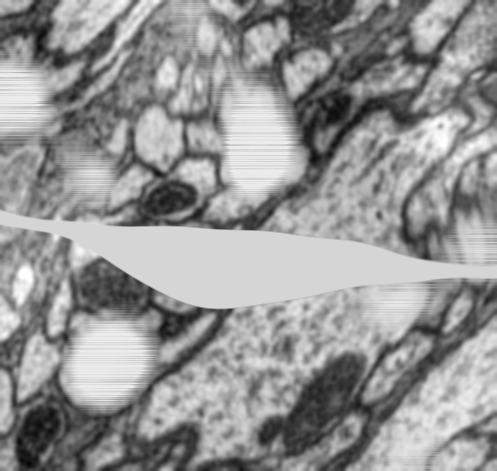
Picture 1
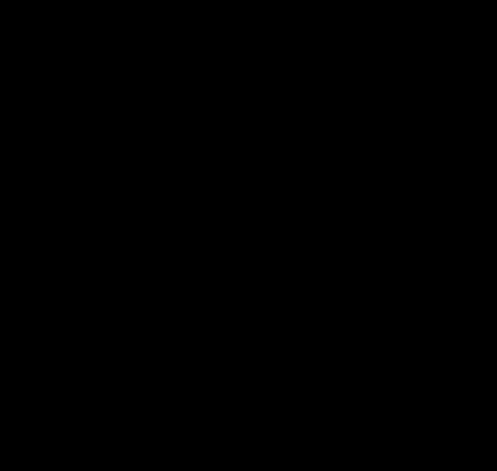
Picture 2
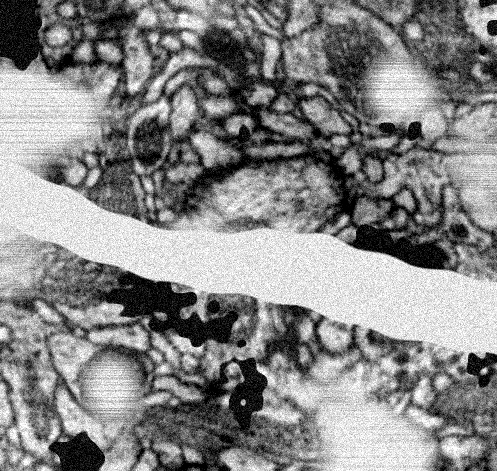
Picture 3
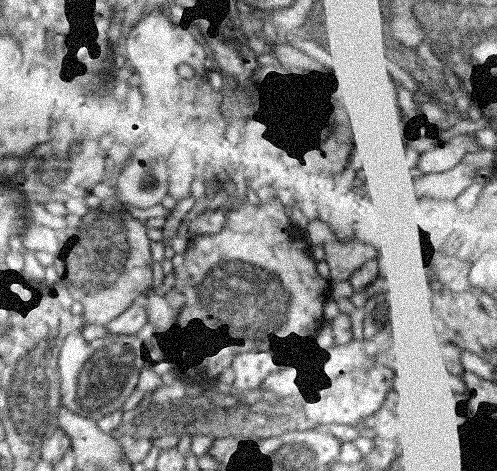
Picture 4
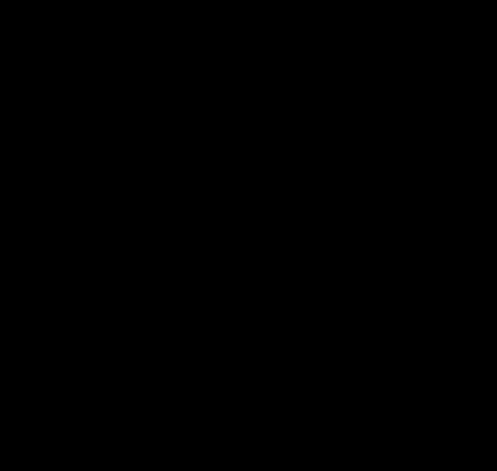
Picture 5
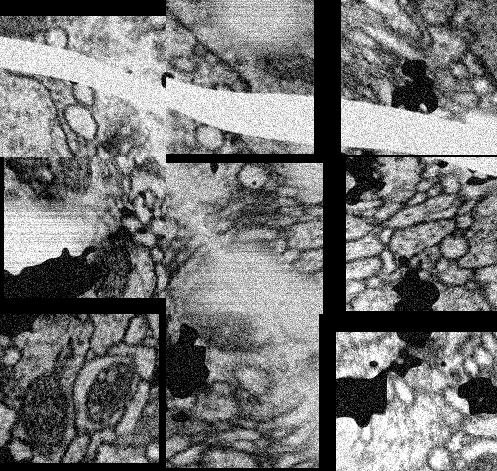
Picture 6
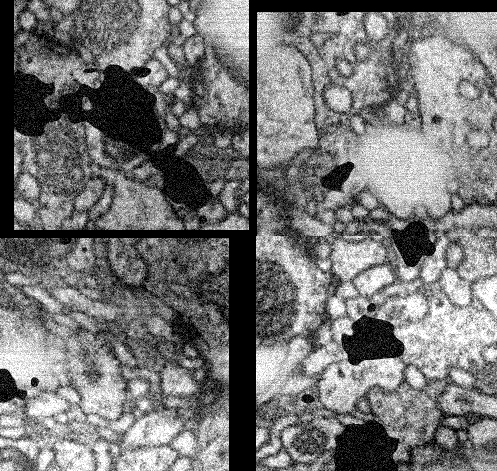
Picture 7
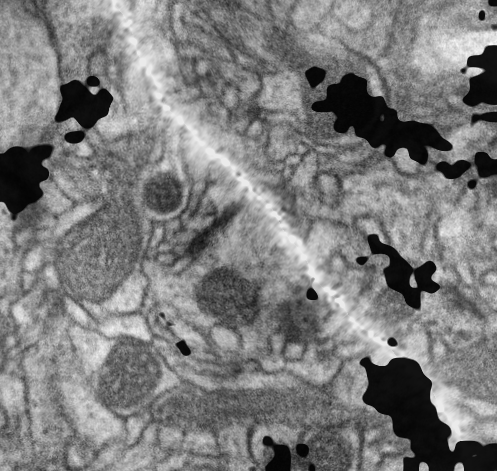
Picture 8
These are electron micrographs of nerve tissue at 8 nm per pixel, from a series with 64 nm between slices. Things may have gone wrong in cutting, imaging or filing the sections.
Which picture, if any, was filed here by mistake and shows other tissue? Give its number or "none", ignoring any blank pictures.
1

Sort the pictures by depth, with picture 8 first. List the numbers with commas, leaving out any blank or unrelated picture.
8, 3, 4, 7, 6

